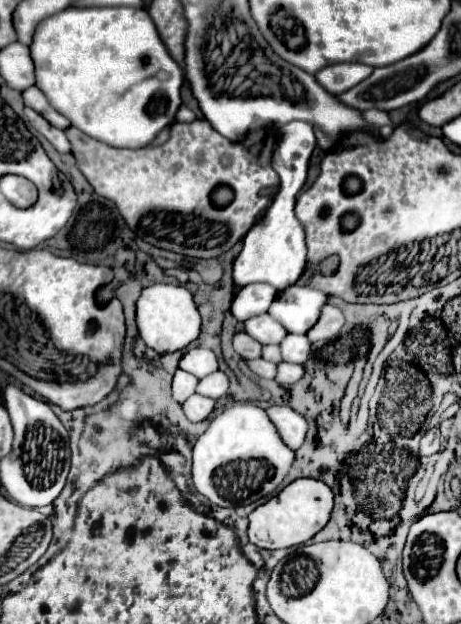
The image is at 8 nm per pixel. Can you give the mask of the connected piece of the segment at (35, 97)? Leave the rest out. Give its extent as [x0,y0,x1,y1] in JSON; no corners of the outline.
[22,86,70,130]

